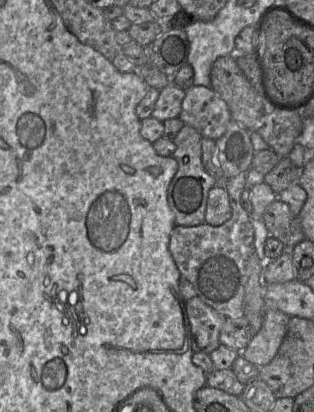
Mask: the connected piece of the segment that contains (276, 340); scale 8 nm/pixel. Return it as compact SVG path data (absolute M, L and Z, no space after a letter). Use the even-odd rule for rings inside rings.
M269 305L263 316L260 330L240 355L258 367L270 363L287 333L289 319L287 314Z

